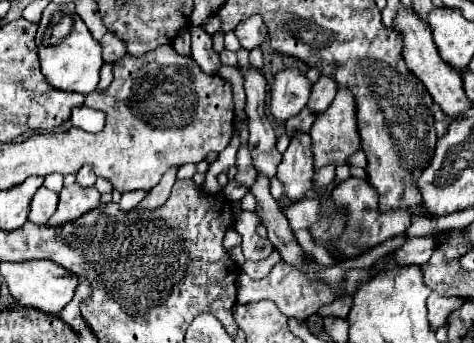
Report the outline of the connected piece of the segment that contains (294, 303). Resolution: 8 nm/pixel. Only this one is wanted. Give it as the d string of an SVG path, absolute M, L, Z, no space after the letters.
M280 260L280 262L274 264L270 274L262 280L252 280L244 272L240 272L240 278L238 278L238 304L258 302L258 300L272 300L272 302L276 302L278 310L284 316L298 318L298 320L308 320L310 316L316 316L322 306L332 304L336 298L334 298L334 292L330 290L330 286L314 286L314 282L306 282L306 274L302 274L302 270L294 270L290 264Z

